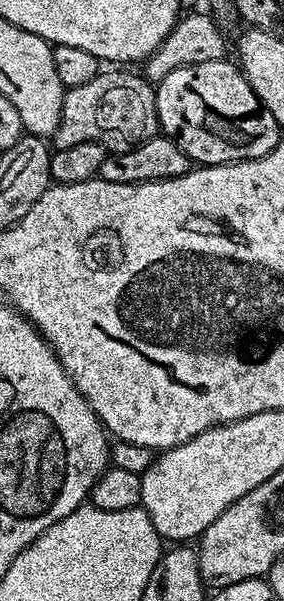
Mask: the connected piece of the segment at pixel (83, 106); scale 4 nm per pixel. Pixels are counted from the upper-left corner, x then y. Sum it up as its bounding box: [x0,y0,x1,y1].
[53,69,160,153]

